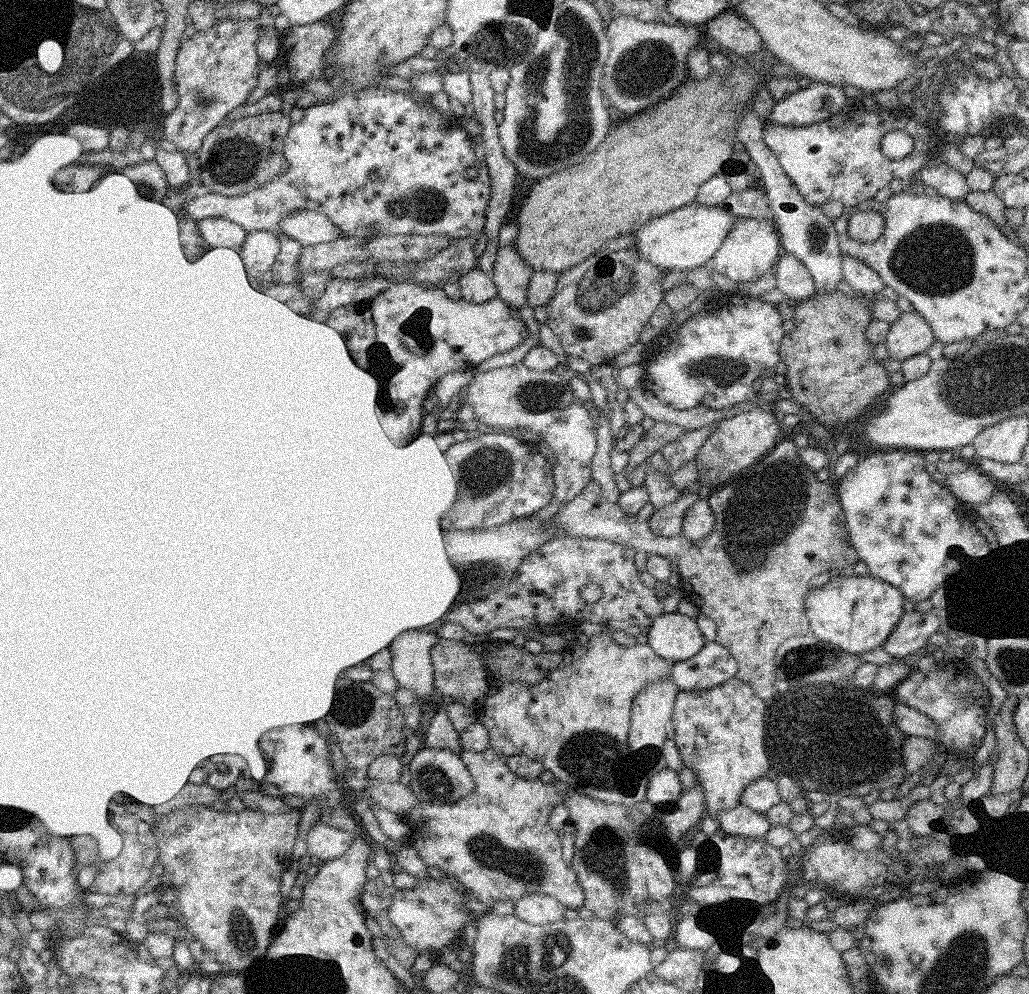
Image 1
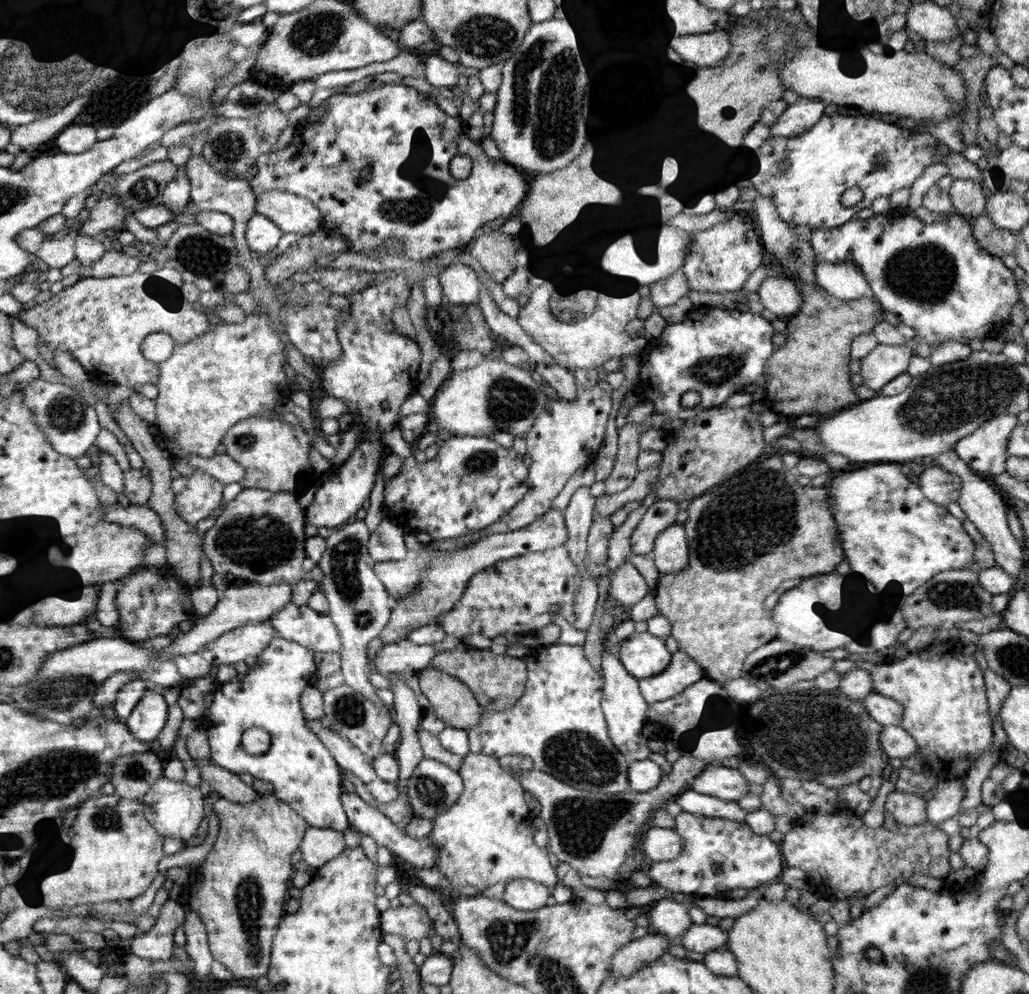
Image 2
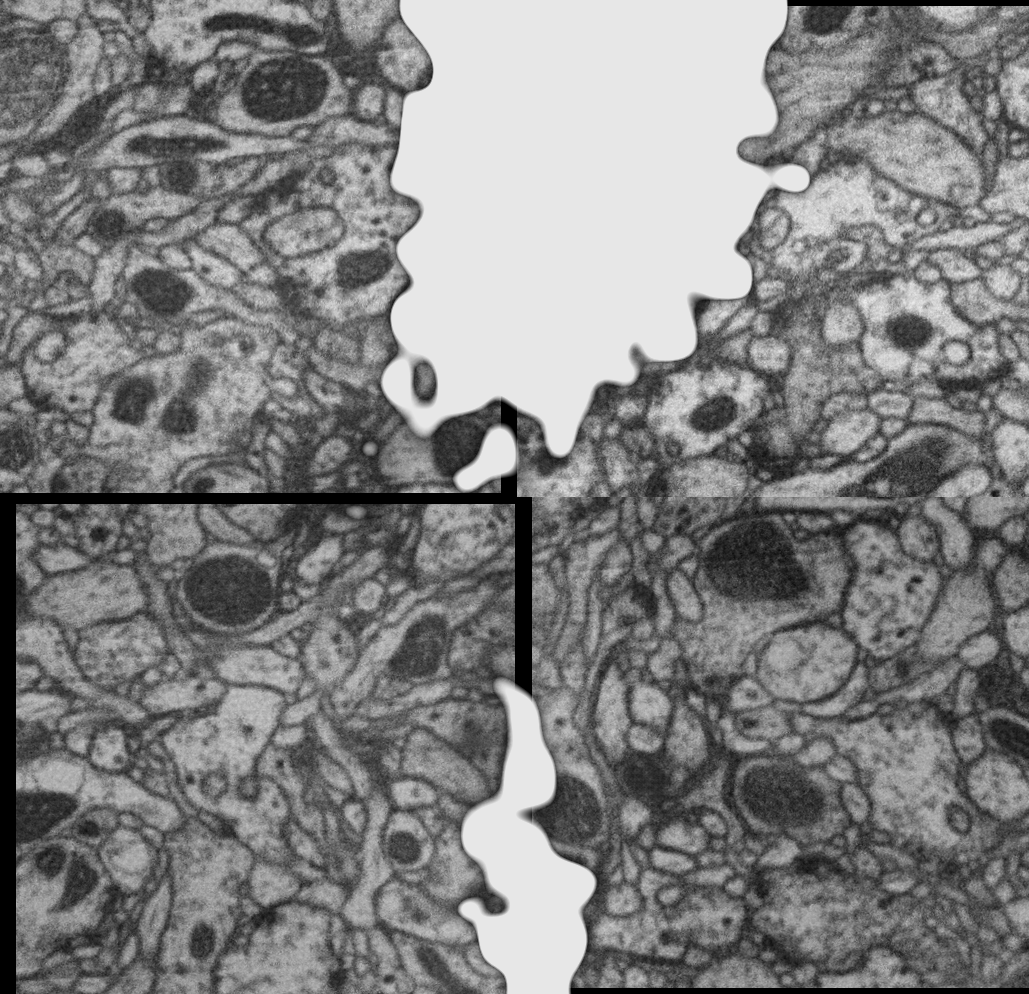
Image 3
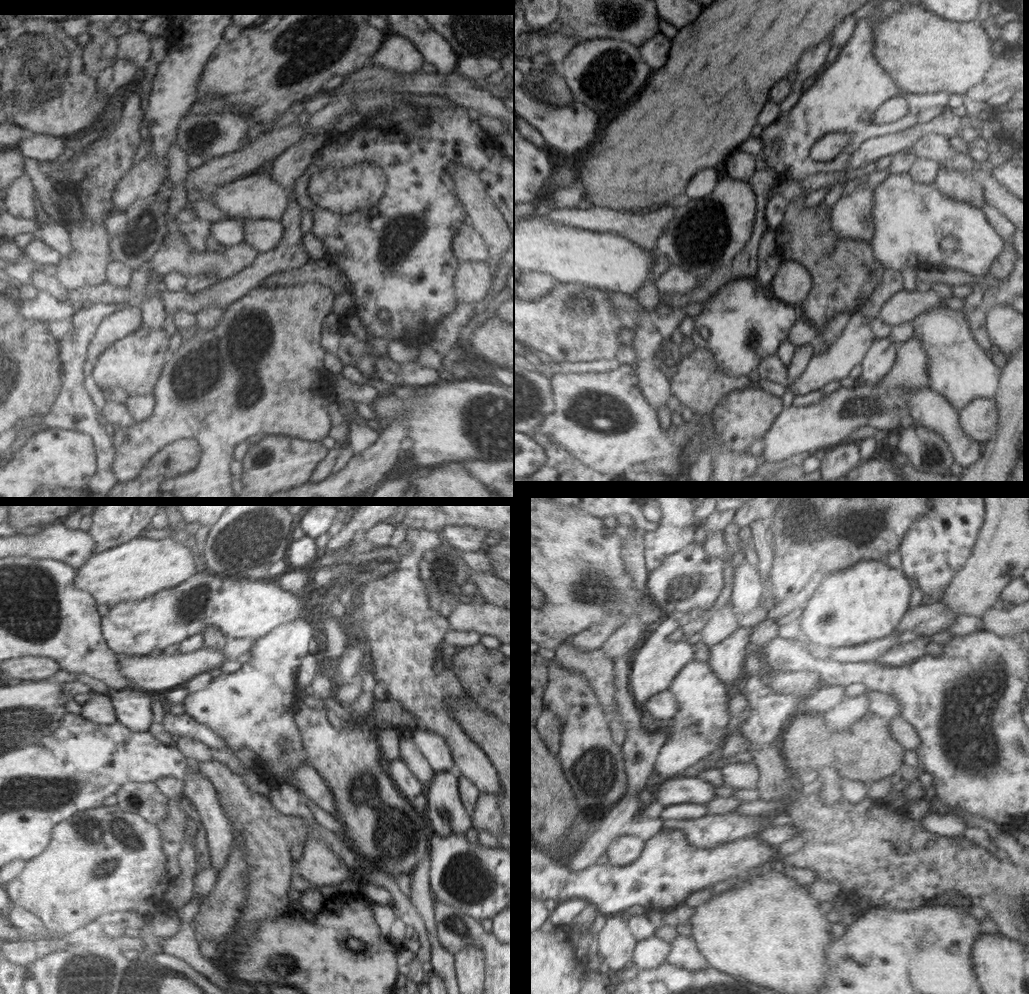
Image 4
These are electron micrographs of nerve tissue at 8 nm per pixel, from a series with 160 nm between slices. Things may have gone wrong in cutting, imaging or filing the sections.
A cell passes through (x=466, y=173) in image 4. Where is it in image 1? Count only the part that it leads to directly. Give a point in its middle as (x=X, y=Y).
(x=512, y=275)

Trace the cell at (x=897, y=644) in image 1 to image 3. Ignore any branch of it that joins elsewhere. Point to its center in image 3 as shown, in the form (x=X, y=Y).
(x=853, y=693)

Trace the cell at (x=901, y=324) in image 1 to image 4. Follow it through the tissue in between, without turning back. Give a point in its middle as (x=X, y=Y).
(x=856, y=339)

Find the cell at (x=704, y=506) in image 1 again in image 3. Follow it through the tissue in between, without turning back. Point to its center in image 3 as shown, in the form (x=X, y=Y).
(x=681, y=589)

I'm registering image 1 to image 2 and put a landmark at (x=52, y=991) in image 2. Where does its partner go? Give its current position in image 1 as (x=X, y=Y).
(x=43, y=989)

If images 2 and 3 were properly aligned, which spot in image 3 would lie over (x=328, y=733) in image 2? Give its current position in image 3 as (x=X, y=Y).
(x=292, y=778)

